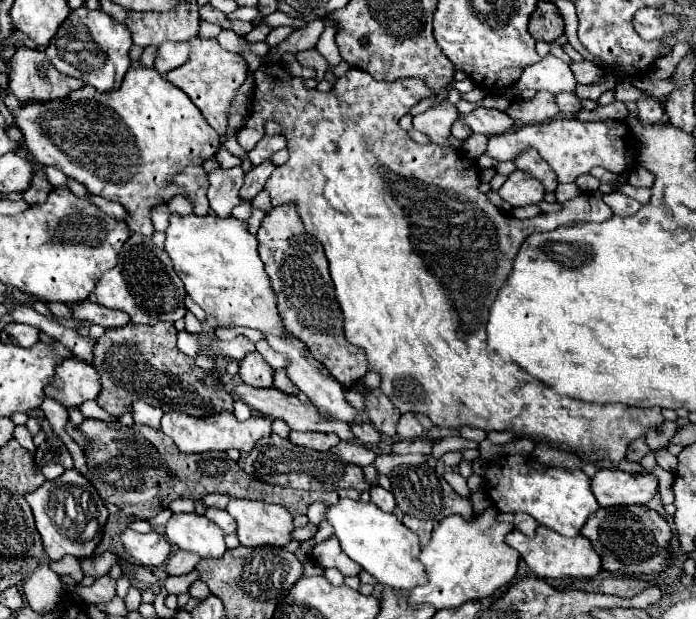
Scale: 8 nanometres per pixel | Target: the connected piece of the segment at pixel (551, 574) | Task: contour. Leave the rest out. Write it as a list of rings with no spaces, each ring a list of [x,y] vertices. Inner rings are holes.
[[[537,527],[535,537],[525,537],[521,531],[511,531],[505,541],[519,551],[527,567],[541,579],[557,579],[557,577],[573,577],[573,579],[591,579],[601,571],[601,557],[591,547],[591,541],[583,535],[577,537],[561,537],[557,531]]]

